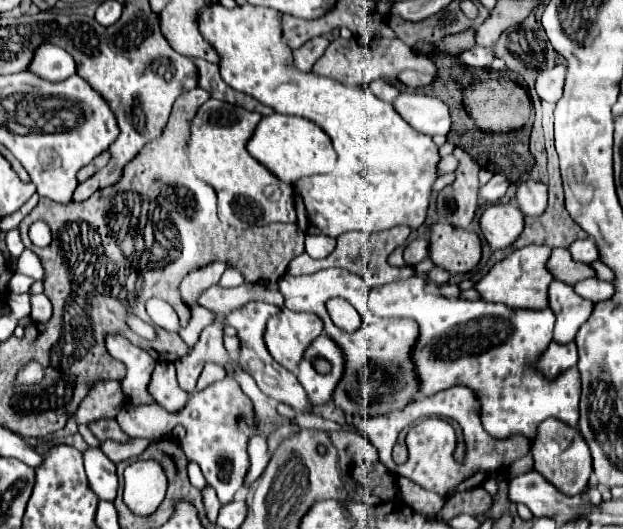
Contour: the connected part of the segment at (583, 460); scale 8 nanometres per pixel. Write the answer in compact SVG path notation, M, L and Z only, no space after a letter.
M546 419L538 427L538 435L532 443L532 457L534 469L540 471L554 487L558 487L564 495L578 495L588 485L592 473L592 457L584 437L578 433L576 427L570 427L558 419Z

